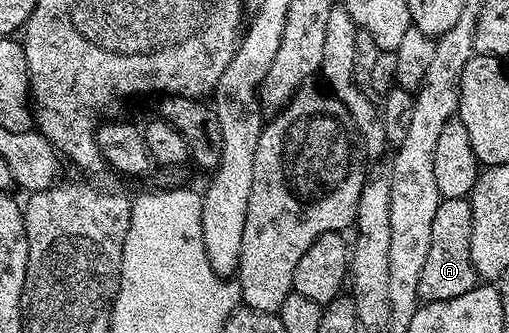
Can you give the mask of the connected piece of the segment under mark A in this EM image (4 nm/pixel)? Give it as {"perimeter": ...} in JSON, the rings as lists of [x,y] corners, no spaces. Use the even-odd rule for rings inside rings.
{"perimeter":[[[467,198],[439,200],[436,215],[432,218],[432,243],[428,247],[428,259],[424,259],[424,271],[420,271],[418,296],[423,302],[456,299],[464,291],[472,291],[479,284],[474,270],[470,244],[472,243],[472,207]]]}

